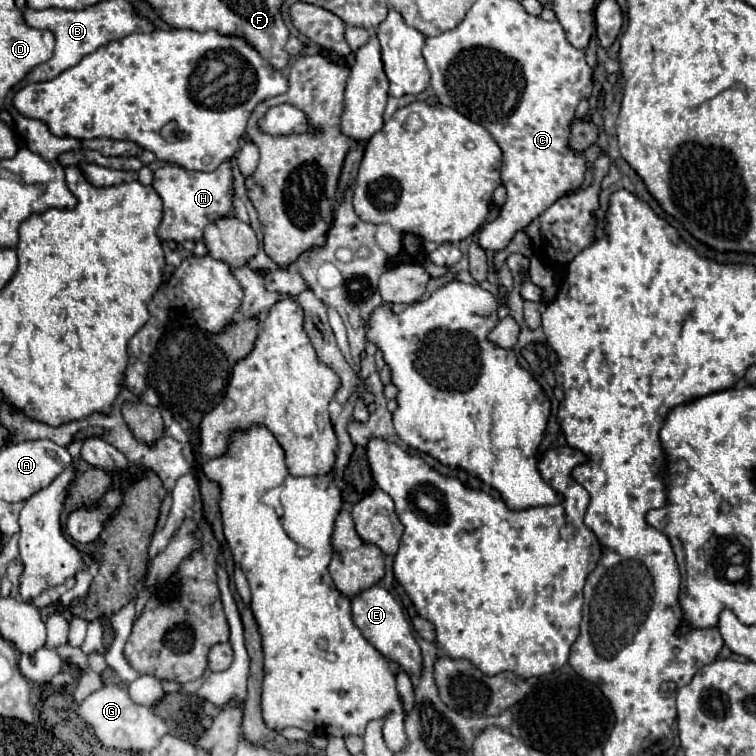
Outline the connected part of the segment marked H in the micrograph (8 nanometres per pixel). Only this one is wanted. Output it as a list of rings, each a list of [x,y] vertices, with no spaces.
[[[224,161],[216,171],[202,173],[202,171],[188,171],[178,165],[164,165],[154,171],[152,187],[160,195],[164,203],[164,217],[158,227],[158,237],[162,241],[176,241],[184,243],[188,239],[202,241],[204,227],[230,215],[232,209],[232,195],[234,195],[234,175],[230,161]]]

